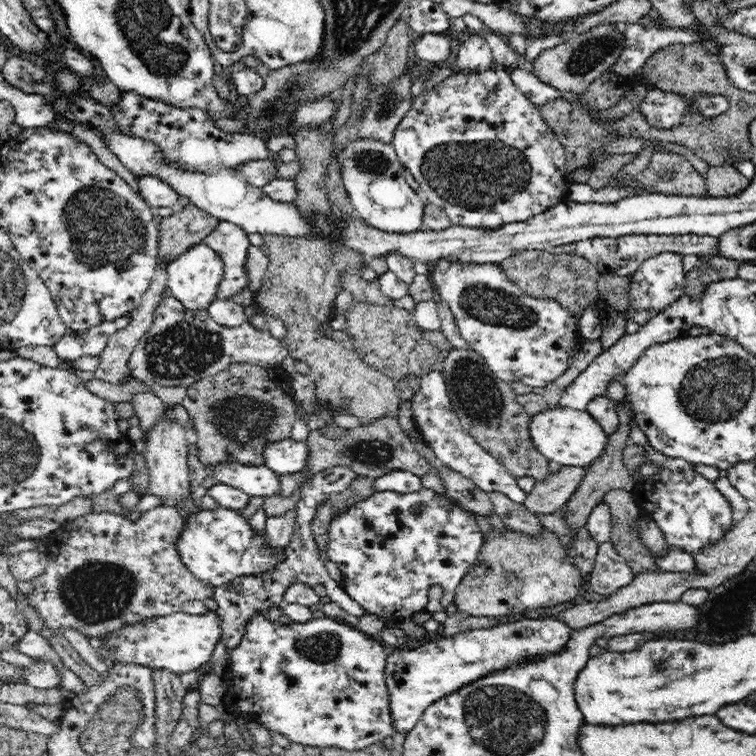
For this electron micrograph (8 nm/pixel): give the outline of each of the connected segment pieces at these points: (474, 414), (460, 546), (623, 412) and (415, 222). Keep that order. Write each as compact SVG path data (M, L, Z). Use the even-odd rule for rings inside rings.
M452 348L446 352L441 373L464 431L496 461L512 469L514 477L534 478L539 483L546 481L551 474L548 470L550 460L534 447L529 428L532 418L517 403L513 388L494 375L484 357L470 348Z
M428 488L410 494L377 491L331 518L326 554L340 569L340 583L345 592L366 612L384 620L412 618L414 612L426 610L432 586L442 588L441 604L444 607L453 602L456 587L477 561L484 544L482 531L474 517L472 512L452 504L446 495ZM420 508L423 509L423 517L418 517L416 513Z
M627 394L625 400L626 405L620 406L618 403L615 403L621 424L618 425L616 433L608 435L609 444L606 446L605 453L589 466L589 470L586 472L586 475L583 476L582 483L579 484L578 489L574 491L570 500L567 500L563 507L563 519L565 523L577 534L580 532L581 528L587 524L592 509L603 501L602 497L608 491L612 489L624 489L628 492L632 492L634 486L637 485L637 482L631 478L631 474L626 469L624 461L622 461L624 448L630 443L632 418L635 417L632 404L629 403Z
M352 139L337 156L344 188L355 215L370 226L390 233L410 233L420 230L422 216L427 211L406 179L403 164L391 143L376 139Z

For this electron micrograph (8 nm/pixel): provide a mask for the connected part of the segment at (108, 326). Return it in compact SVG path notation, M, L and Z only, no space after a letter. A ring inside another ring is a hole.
M131 314L119 315L110 322L102 322L98 326L82 330L80 332L69 331L62 336L53 346L58 358L61 358L65 365L80 358L81 356L98 356L104 348L110 336L124 328L130 322Z

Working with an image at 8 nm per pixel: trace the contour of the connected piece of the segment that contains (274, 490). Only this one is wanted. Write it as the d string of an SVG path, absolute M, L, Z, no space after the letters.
M231 463L217 467L210 474L217 483L239 489L248 495L266 498L280 494L280 476L265 465L244 466Z

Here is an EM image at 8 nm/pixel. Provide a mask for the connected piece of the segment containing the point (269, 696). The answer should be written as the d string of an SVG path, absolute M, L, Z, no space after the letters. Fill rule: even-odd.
M260 613L247 624L237 647L228 650L230 667L235 674L230 692L236 694L236 716L257 720L269 731L306 746L335 746L347 751L365 749L376 741L396 734L389 707L390 692L385 681L388 655L383 643L350 625L328 617L308 622L281 625Z

